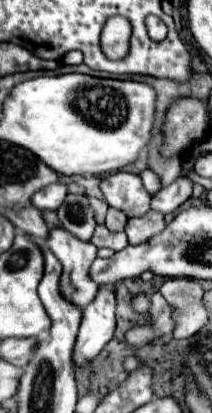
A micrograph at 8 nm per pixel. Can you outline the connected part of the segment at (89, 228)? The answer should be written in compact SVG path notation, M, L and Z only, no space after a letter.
M67 194L57 214L65 230L73 232L81 240L91 240L97 222L95 222L95 210L91 208L89 198L85 194Z

